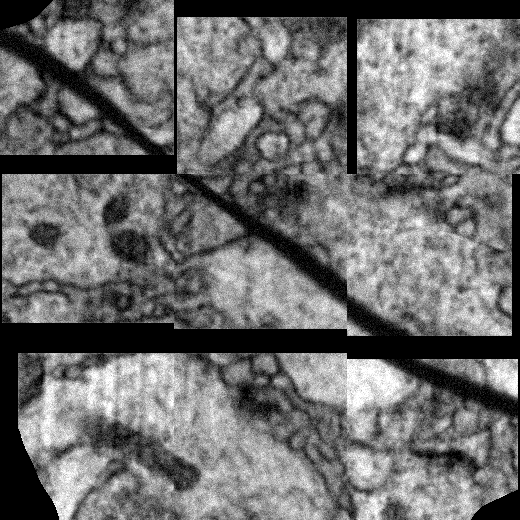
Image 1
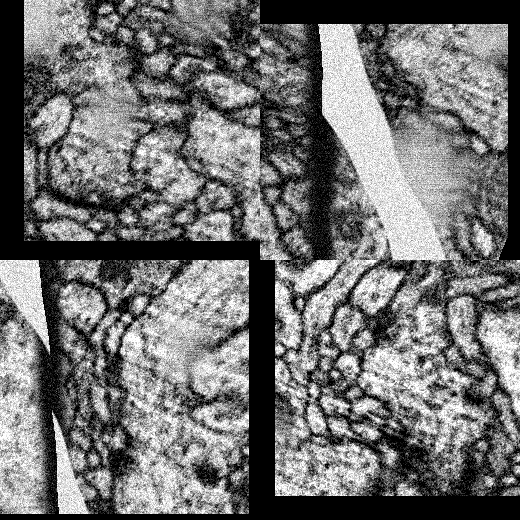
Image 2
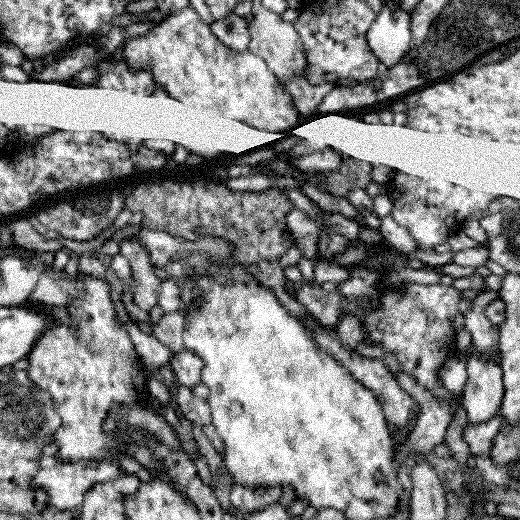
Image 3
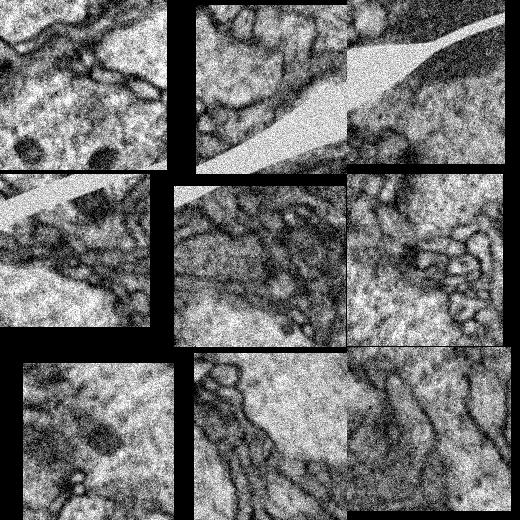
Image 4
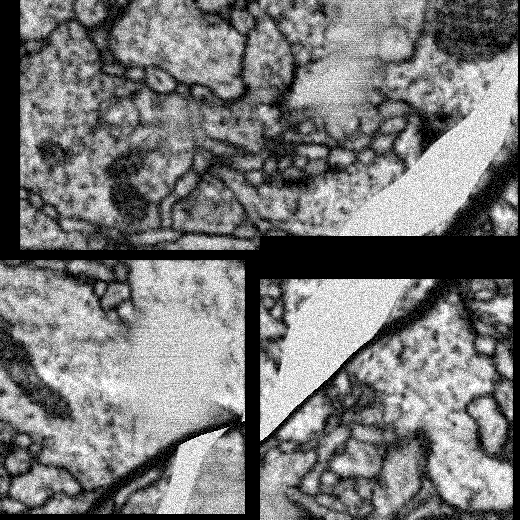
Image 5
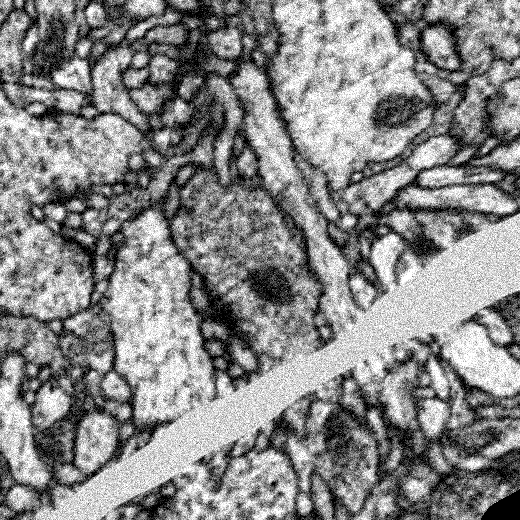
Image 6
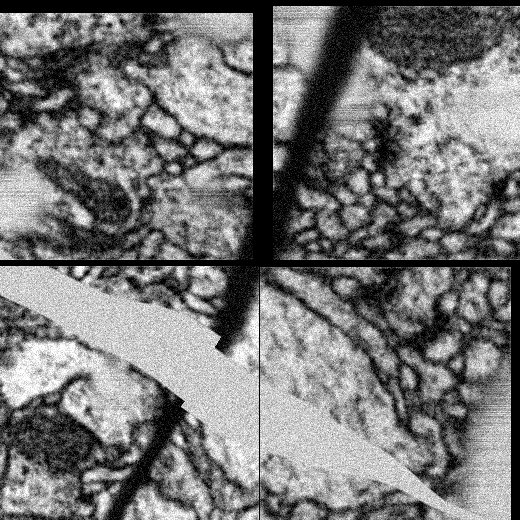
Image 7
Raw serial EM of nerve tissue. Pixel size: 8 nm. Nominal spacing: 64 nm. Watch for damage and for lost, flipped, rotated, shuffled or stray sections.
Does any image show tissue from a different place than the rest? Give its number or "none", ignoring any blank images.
none

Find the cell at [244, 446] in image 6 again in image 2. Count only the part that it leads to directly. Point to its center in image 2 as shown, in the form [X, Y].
[288, 218]

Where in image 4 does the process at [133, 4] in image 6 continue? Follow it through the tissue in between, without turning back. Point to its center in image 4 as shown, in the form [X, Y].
[488, 404]

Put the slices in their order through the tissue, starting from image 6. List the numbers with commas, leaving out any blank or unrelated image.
6, 7, 3, 2, 4, 1, 5

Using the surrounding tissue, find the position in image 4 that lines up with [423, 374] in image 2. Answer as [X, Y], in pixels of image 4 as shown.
[401, 340]

